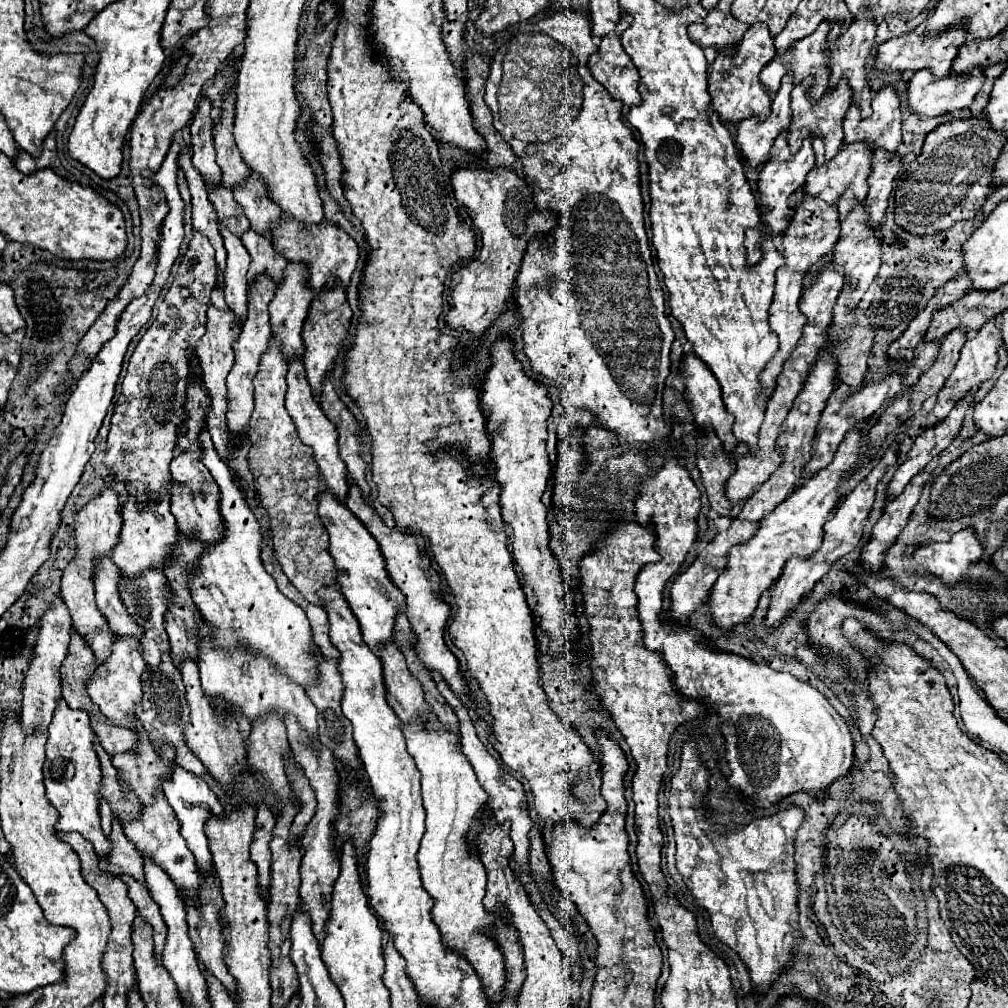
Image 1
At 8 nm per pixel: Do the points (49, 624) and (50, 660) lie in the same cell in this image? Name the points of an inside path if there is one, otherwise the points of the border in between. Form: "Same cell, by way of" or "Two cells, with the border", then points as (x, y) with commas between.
Same cell, by way of (45, 642)

